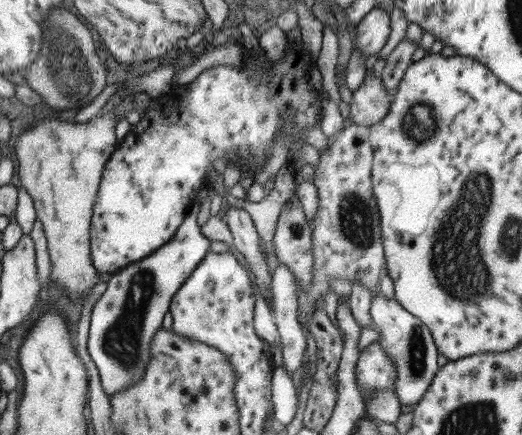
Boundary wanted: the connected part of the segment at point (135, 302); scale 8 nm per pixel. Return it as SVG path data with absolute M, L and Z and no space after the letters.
M193 201L188 207L182 224L166 243L163 243L150 255L129 263L121 270L112 273L108 283L106 283L106 291L100 295L100 298L92 306L86 347L90 359L94 361L96 366L99 385L107 397L117 391L124 391L144 375L145 367L151 356L149 352L150 341L156 330L161 327L164 313L169 311L172 295L176 294L190 272L209 251L210 240L202 235L199 227L195 224L195 215L198 214L199 208L198 202Z

